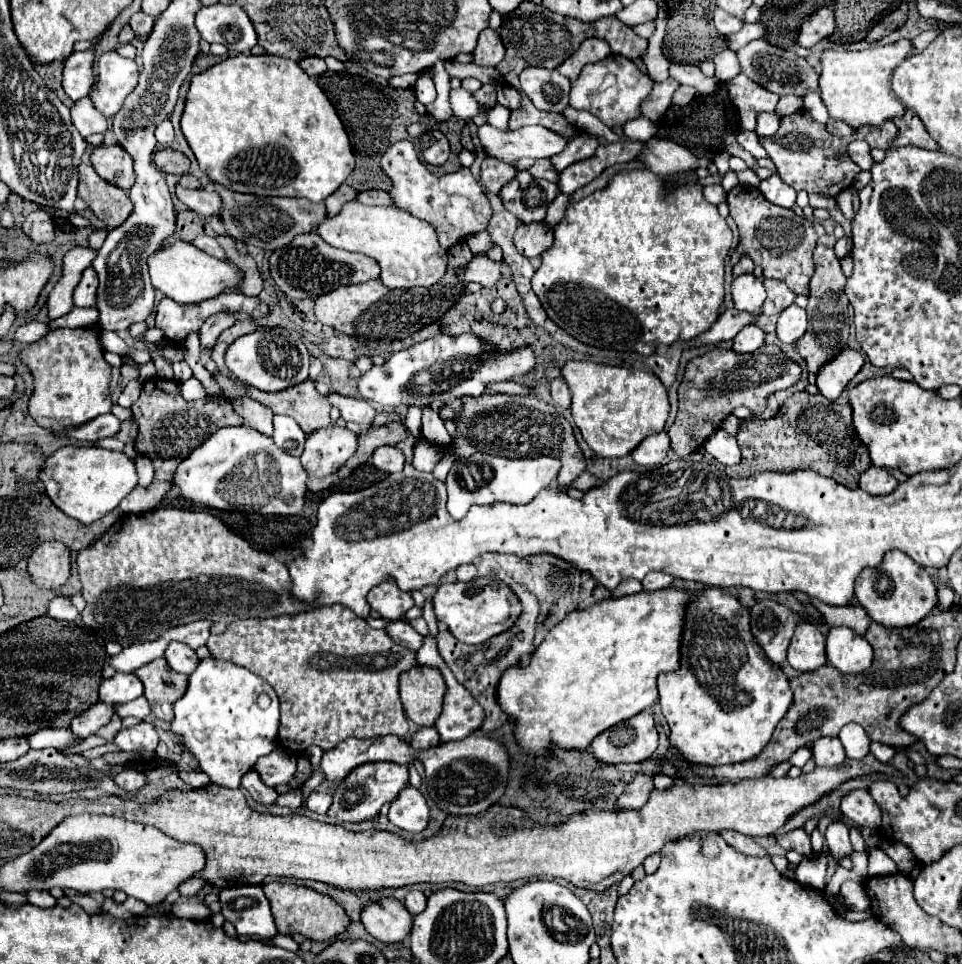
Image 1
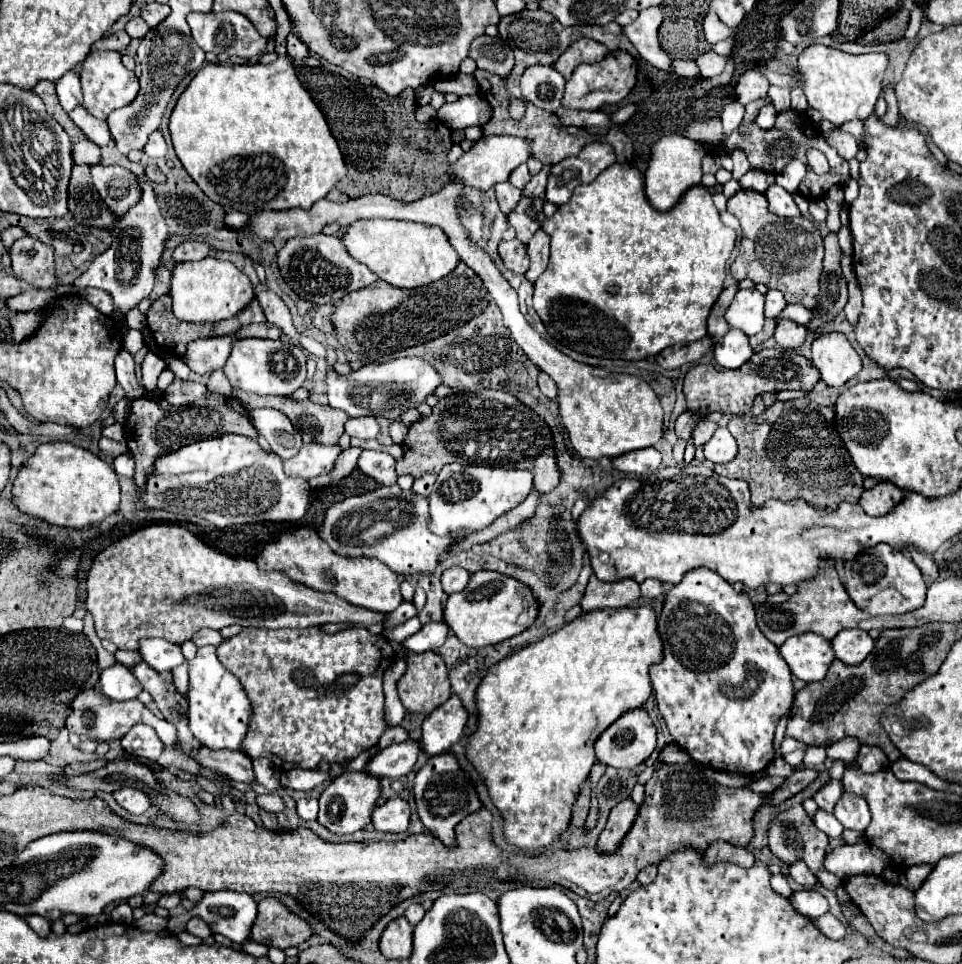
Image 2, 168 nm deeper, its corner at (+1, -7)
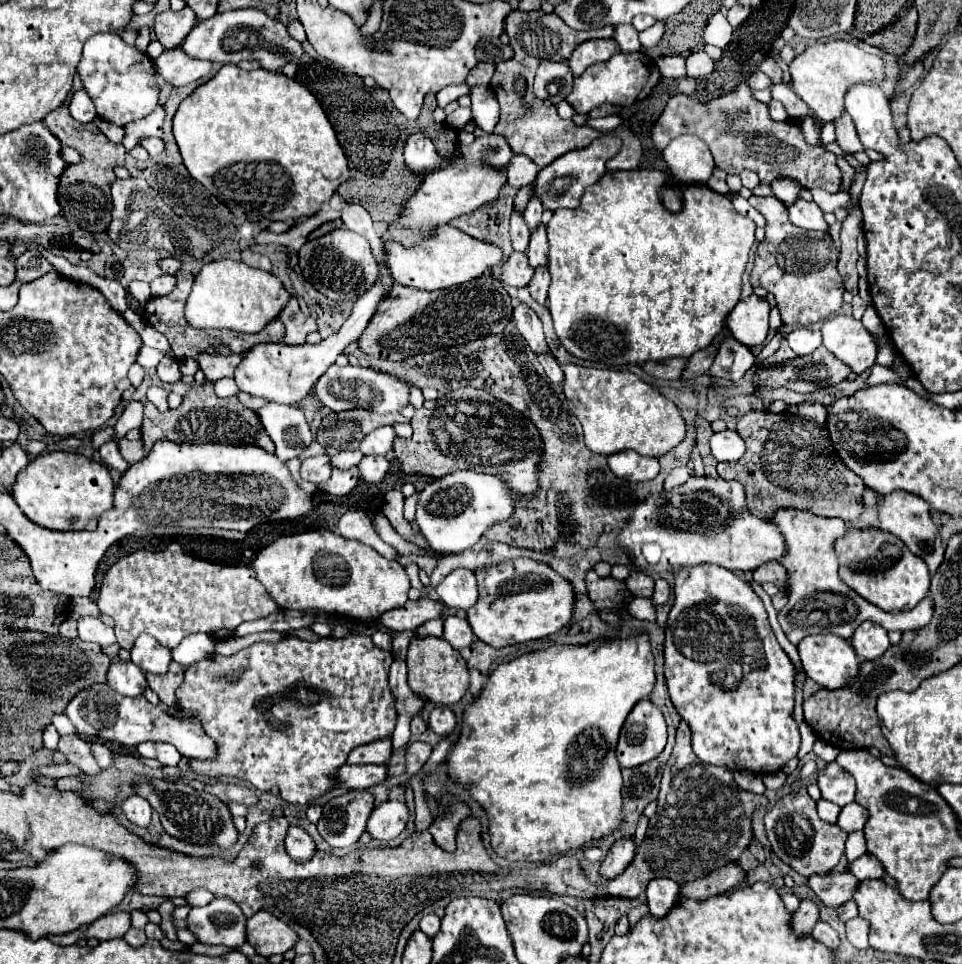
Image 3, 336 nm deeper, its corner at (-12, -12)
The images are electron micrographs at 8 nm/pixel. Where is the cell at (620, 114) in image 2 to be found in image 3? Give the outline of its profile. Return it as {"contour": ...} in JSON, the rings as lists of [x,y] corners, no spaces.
{"contour":[[[605,116],[605,118],[597,118],[597,120],[593,120],[593,118],[587,120],[587,126],[595,128],[599,132],[613,132],[619,124],[621,124],[619,116]]]}

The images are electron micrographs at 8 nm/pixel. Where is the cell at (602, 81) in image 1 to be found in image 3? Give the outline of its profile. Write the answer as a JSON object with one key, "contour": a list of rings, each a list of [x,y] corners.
{"contour":[[[619,52],[607,62],[599,62],[599,64],[589,66],[579,78],[575,78],[573,90],[565,100],[579,114],[587,114],[589,110],[593,110],[595,106],[605,104],[605,102],[615,104],[615,106],[629,106],[635,100],[639,100],[643,92],[645,92],[645,96],[649,96],[649,92],[657,86],[659,78],[661,78],[659,68],[655,66],[655,62],[647,54],[643,54],[643,52],[633,52],[633,54]]]}

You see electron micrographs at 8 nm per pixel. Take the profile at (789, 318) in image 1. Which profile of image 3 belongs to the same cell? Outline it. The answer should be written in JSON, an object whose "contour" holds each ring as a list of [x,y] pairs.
{"contour":[[[799,328],[787,336],[787,342],[797,356],[805,356],[821,346],[821,332],[811,328]]]}

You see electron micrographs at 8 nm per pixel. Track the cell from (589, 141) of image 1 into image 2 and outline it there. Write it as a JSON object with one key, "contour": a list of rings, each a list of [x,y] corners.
{"contour":[[[550,165],[542,167],[542,171],[538,175],[532,177],[530,185],[526,185],[526,189],[522,191],[524,195],[528,197],[544,197],[544,191],[546,191],[546,181],[548,181],[548,175],[550,175]]]}

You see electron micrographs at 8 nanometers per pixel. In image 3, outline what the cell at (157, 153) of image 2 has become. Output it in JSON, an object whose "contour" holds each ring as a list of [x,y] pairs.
{"contour":[[[153,136],[141,138],[139,140],[139,146],[143,146],[151,156],[157,156],[157,154],[163,152],[163,140],[161,138],[153,138]]]}

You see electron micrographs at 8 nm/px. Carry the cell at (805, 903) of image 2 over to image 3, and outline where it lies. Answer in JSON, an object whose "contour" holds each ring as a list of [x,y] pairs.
{"contour":[[[801,900],[799,908],[791,914],[789,926],[797,936],[807,936],[807,934],[811,934],[817,920],[819,920],[817,904],[811,900]]]}

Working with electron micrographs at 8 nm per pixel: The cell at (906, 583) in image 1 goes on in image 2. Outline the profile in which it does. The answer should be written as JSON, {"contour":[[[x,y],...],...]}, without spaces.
{"contour":[[[886,543],[866,549],[854,561],[844,565],[846,591],[858,609],[870,615],[902,615],[920,609],[926,601],[926,581],[912,557],[904,551],[896,551]]]}

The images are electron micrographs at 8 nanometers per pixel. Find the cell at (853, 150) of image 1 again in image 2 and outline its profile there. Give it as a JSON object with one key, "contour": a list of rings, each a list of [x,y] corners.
{"contour":[[[836,129],[836,131],[826,133],[824,137],[826,137],[826,141],[828,141],[832,147],[836,147],[836,151],[838,151],[838,155],[840,155],[842,159],[850,161],[850,159],[856,157],[856,153],[858,153],[858,143],[856,143],[856,139],[854,139],[850,133],[844,133],[844,131]]]}

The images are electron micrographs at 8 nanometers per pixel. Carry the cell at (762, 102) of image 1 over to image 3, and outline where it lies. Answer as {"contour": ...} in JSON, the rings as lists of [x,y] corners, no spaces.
{"contour":[[[757,70],[757,72],[753,72],[753,74],[751,74],[751,78],[749,78],[749,86],[751,86],[753,90],[769,88],[769,86],[771,86],[771,80],[769,80],[761,70]]]}

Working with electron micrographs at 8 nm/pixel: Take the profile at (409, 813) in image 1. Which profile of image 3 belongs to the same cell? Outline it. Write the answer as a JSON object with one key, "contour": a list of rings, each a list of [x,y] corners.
{"contour":[[[385,800],[381,802],[367,820],[367,832],[373,840],[389,842],[401,834],[409,818],[409,810],[403,802]]]}

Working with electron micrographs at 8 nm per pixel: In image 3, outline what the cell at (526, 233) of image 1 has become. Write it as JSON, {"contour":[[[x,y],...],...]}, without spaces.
{"contour":[[[513,252],[509,260],[501,266],[501,280],[509,286],[515,286],[515,288],[527,286],[531,278],[533,278],[533,270],[523,252]]]}

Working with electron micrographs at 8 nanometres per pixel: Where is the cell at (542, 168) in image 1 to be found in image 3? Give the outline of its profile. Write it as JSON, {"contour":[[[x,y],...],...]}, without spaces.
{"contour":[[[515,154],[507,168],[507,182],[515,188],[523,188],[535,180],[537,172],[539,172],[539,166],[535,166],[535,162],[531,158],[527,158],[523,154]]]}

